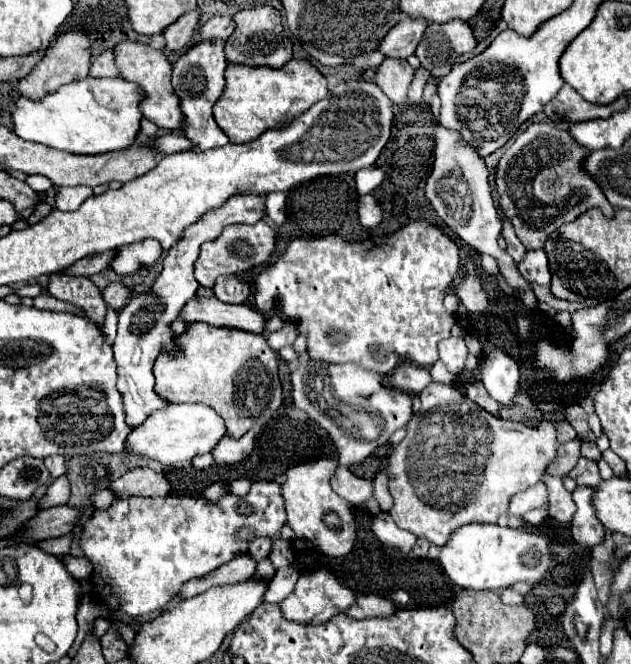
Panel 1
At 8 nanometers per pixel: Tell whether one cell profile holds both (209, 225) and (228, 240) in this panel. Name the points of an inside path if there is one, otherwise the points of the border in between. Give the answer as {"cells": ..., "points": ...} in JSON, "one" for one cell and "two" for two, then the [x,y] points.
{"cells":"two","points":[[200,286],[195,277],[195,263],[200,255],[201,245],[215,240],[226,226],[231,226],[232,224],[254,225],[262,219]]}

